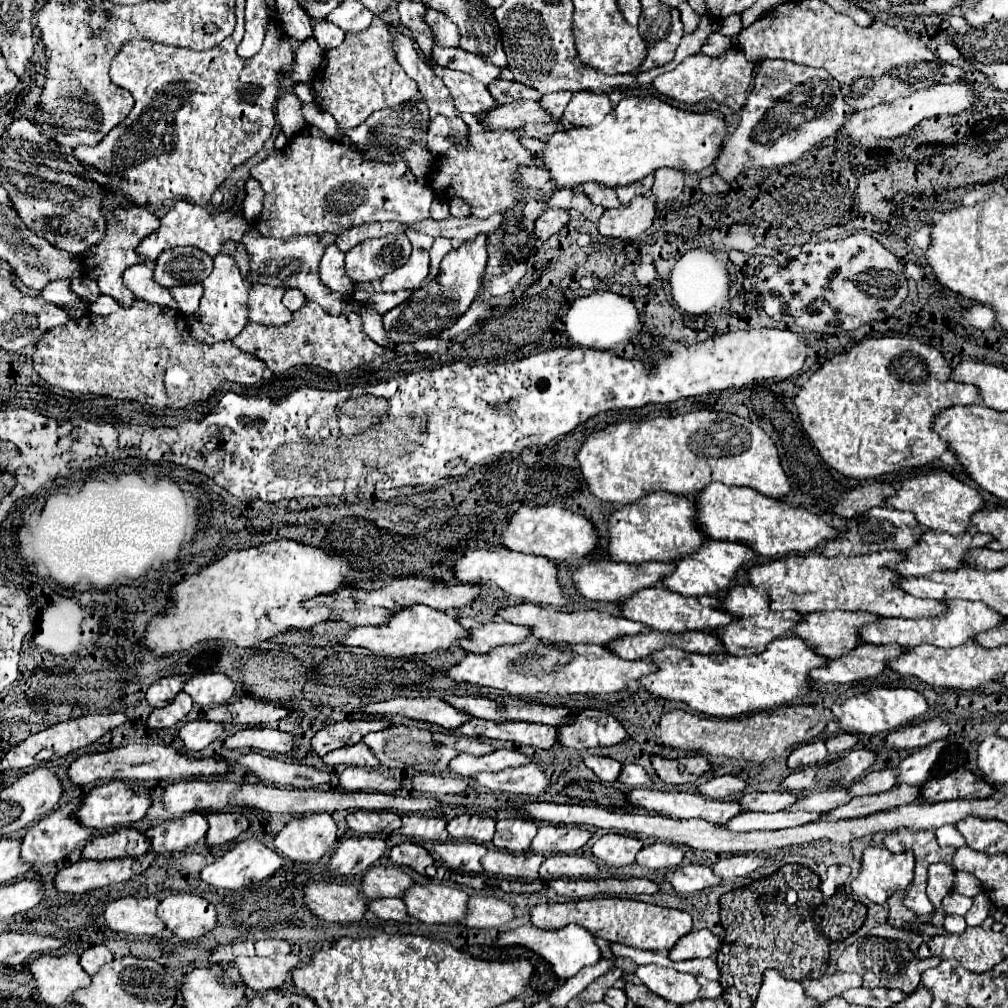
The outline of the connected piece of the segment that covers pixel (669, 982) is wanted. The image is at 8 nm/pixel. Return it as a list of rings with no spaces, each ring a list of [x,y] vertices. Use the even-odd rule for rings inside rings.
[[[640,965],[636,971],[636,977],[652,993],[656,993],[676,1005],[698,999],[700,985],[698,985],[696,977],[690,973],[680,973],[672,967],[660,967],[660,965]]]

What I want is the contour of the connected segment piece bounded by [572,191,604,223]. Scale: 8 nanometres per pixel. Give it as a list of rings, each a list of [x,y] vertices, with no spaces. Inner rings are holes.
[[[576,191],[572,197],[572,209],[576,209],[578,213],[582,213],[586,219],[590,219],[592,223],[598,223],[598,219],[604,213],[604,207],[594,205],[582,191]]]

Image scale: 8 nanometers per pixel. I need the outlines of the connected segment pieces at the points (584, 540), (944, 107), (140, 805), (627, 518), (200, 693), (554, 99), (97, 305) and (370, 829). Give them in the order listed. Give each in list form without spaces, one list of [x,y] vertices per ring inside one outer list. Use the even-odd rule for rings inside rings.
[[[520,507],[506,523],[502,523],[500,533],[502,547],[510,551],[530,553],[530,555],[542,555],[550,561],[572,561],[590,555],[596,551],[598,535],[596,529],[588,519],[584,519],[580,513],[574,513],[570,509],[562,507]]]
[[[966,81],[960,83],[950,83],[950,85],[932,85],[930,89],[920,89],[908,97],[896,99],[892,103],[882,103],[876,105],[872,109],[866,111],[856,111],[852,113],[844,125],[838,129],[840,135],[844,137],[852,137],[852,139],[860,139],[860,137],[886,137],[886,129],[888,129],[888,137],[898,137],[898,135],[906,135],[908,131],[912,131],[912,127],[916,127],[922,119],[934,117],[934,115],[956,115],[964,109],[968,109],[976,99],[976,93],[970,89],[970,85]]]
[[[108,781],[100,787],[94,787],[90,793],[84,795],[84,803],[78,809],[76,817],[82,821],[82,825],[104,831],[114,825],[120,827],[120,825],[128,825],[128,823],[144,819],[150,805],[152,805],[152,797],[150,797],[148,789],[144,789],[140,785],[128,785],[124,781]]]
[[[648,493],[646,497],[628,503],[616,509],[608,517],[608,557],[610,561],[626,561],[626,563],[644,563],[644,561],[664,561],[670,563],[674,557],[692,553],[706,541],[704,533],[694,525],[694,503],[684,495],[674,493]],[[616,557],[634,557],[634,559],[616,559]]]
[[[202,673],[192,677],[184,685],[184,693],[188,693],[194,703],[206,705],[226,705],[234,695],[234,683],[222,673]]]
[[[550,93],[550,95],[544,95],[540,99],[540,105],[552,115],[552,117],[562,117],[568,101],[572,99],[572,93]]]
[[[101,295],[90,307],[89,311],[95,315],[109,315],[119,309],[120,306],[112,297]]]
[[[352,811],[346,815],[346,823],[354,835],[388,837],[400,827],[400,815],[394,811]]]

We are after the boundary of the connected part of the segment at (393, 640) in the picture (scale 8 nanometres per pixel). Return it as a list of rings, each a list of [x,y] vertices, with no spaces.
[[[414,605],[394,613],[386,625],[376,627],[358,627],[338,639],[346,647],[364,647],[380,657],[412,657],[424,655],[438,649],[448,649],[458,637],[464,637],[466,629],[456,621],[456,615],[446,615],[442,611],[426,609],[424,605]]]

